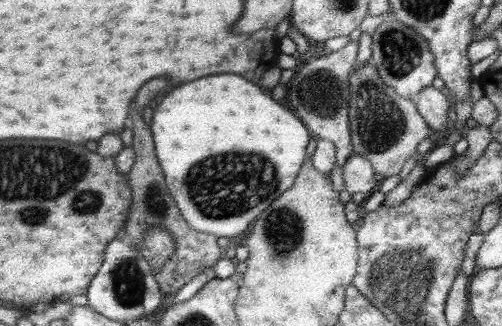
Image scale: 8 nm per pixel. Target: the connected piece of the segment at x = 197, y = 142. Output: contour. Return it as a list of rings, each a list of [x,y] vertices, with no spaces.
[[[220,73],[220,75],[210,75],[210,77],[200,77],[196,81],[190,81],[186,85],[176,87],[170,95],[162,99],[162,103],[156,107],[153,113],[152,124],[150,126],[155,143],[155,155],[158,163],[165,175],[165,183],[169,189],[170,195],[174,198],[182,218],[186,224],[199,233],[212,233],[216,237],[236,237],[248,229],[248,225],[274,201],[278,199],[290,185],[294,183],[302,164],[307,157],[306,149],[310,141],[310,131],[304,125],[300,118],[292,111],[278,105],[274,99],[264,95],[256,85],[246,81],[240,75],[230,75],[230,73]]]

